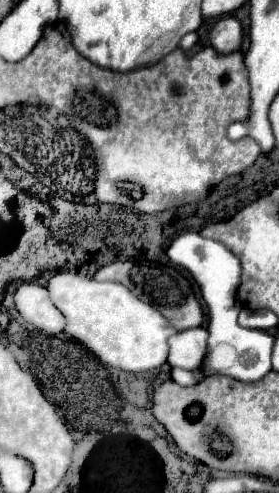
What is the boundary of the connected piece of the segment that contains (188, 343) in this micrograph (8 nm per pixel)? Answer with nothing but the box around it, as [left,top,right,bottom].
[169,329,207,369]

